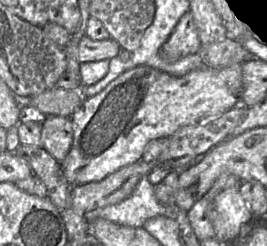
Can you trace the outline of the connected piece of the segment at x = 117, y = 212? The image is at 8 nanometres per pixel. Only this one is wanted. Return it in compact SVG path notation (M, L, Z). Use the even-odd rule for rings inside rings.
M145 175L128 198L117 204L89 211L84 216L89 223L96 218L103 218L125 226L143 227L145 221L152 217L174 217L175 209L175 205L166 206L157 200L154 185Z

